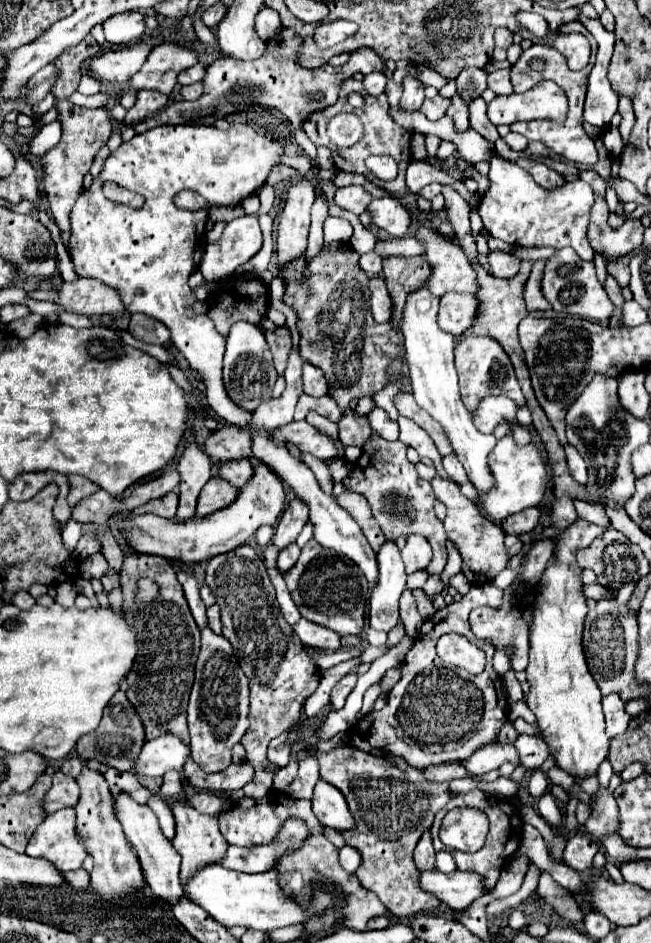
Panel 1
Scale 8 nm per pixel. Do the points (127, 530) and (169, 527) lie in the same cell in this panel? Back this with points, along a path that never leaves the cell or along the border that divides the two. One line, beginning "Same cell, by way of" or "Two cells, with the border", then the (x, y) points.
Same cell, by way of (130, 524)

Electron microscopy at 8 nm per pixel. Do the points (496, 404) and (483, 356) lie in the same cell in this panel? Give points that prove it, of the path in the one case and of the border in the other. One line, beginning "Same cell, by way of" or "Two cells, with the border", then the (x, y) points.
Two cells, with the border (471, 413), (475, 412), (479, 401), (483, 397), (492, 395), (504, 394), (504, 396), (512, 399), (518, 407)

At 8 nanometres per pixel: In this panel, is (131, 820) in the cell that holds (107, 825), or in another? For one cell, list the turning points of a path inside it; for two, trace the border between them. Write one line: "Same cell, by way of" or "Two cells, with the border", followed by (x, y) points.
Two cells, with the border (114, 798), (116, 818), (122, 823), (124, 834), (138, 855), (145, 883)

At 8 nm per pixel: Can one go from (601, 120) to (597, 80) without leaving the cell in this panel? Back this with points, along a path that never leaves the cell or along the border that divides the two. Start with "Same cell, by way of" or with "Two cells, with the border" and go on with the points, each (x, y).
Same cell, by way of (601, 100)

